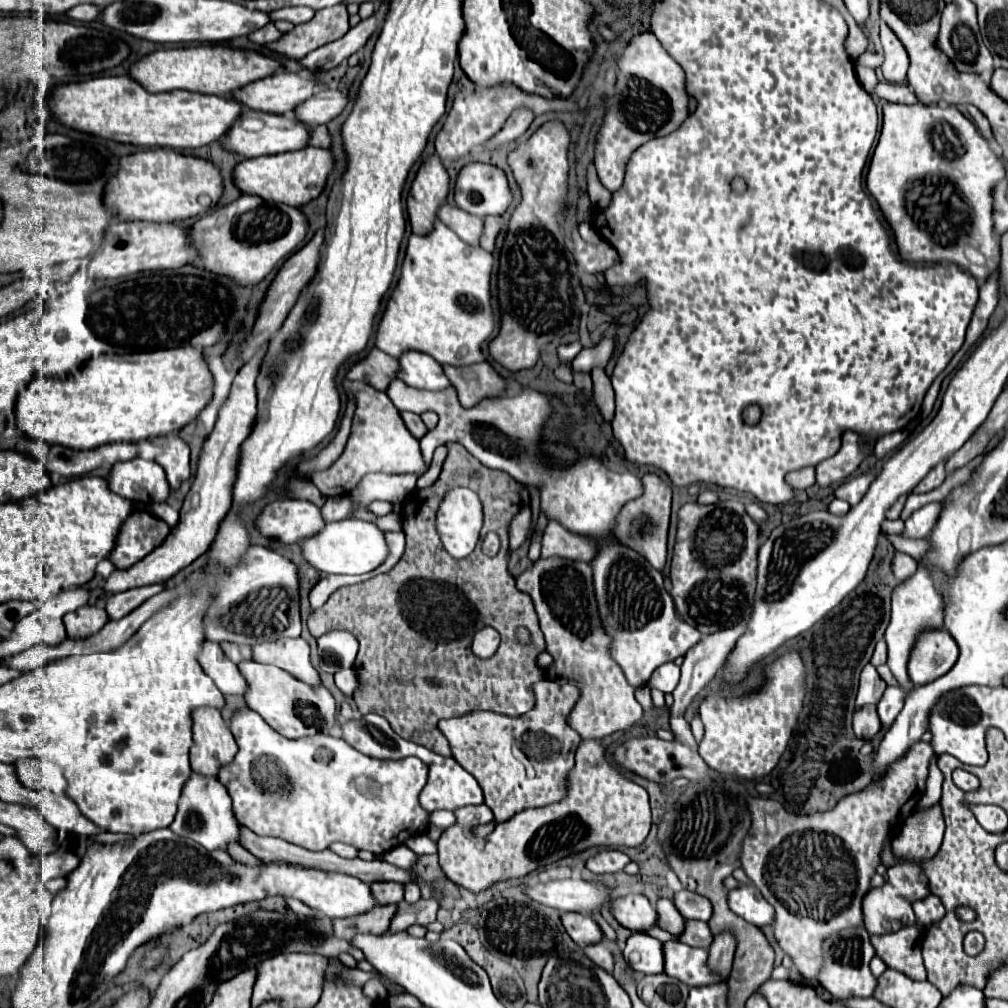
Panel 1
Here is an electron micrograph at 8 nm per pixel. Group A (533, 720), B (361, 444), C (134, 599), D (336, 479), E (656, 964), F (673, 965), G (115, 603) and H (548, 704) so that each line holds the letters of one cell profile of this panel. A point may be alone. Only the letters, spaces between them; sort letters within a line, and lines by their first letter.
A H
B D
C G
E
F

